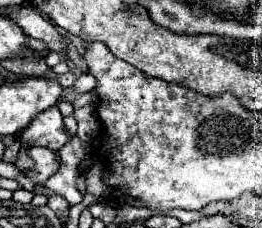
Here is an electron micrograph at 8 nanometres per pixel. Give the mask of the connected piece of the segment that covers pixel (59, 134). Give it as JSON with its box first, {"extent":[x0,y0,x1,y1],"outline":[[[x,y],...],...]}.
{"extent":[20,107,70,151],"outline":[[[50,107],[48,111],[40,113],[20,133],[22,145],[40,145],[40,147],[48,147],[52,151],[60,151],[68,141],[70,141],[70,135],[62,123],[62,115],[60,115],[58,107]]]}

